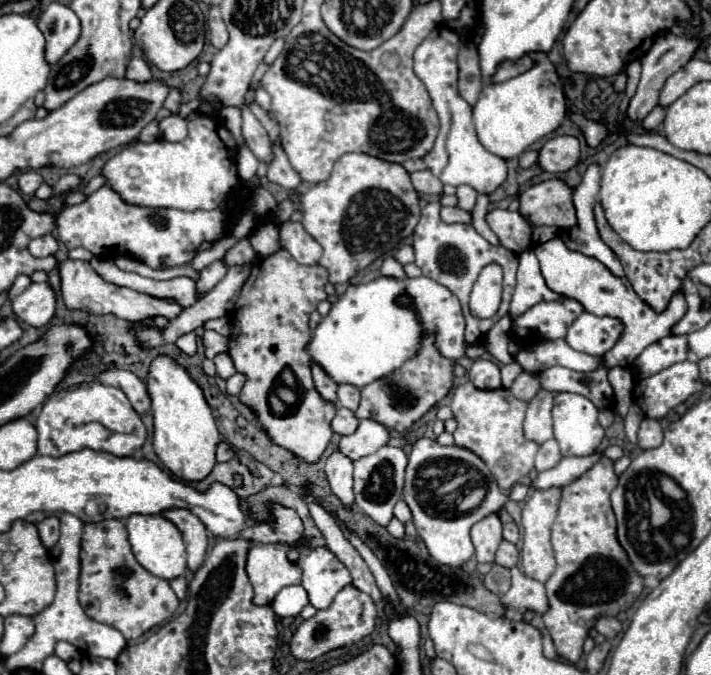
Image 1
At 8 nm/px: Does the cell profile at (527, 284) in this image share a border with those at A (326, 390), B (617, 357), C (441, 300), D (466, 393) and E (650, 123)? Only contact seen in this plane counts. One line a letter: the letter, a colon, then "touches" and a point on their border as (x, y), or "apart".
A: apart
B: touches (543, 276)
C: apart
D: apart
E: apart

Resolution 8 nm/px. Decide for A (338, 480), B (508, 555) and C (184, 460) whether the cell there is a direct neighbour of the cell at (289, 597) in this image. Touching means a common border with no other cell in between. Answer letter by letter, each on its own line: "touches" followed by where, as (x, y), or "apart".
A: apart
B: apart
C: apart

